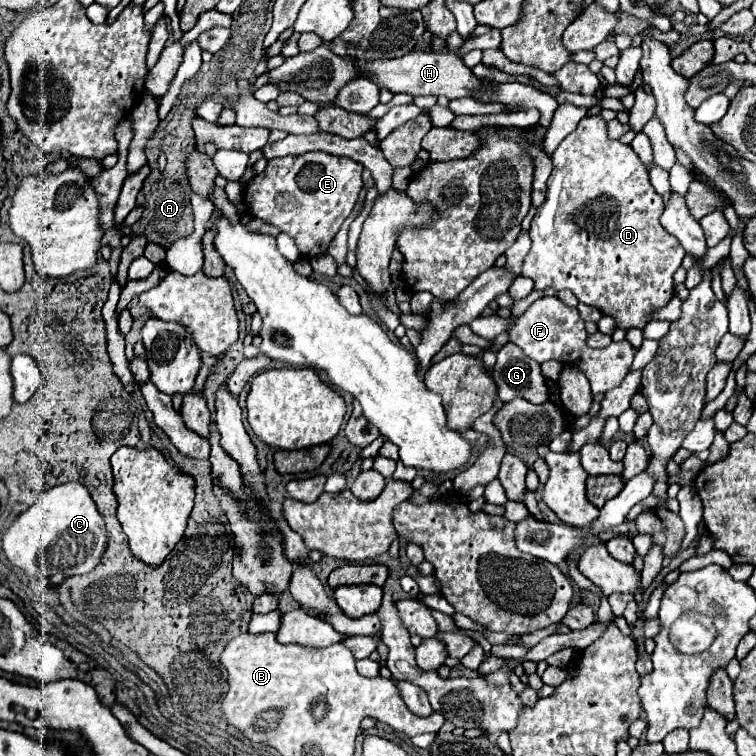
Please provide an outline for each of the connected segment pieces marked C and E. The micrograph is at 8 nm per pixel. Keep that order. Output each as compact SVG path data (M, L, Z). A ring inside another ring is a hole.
M64 483L48 489L40 499L16 521L2 537L2 549L14 567L24 569L30 577L52 577L64 573L66 577L90 573L108 547L108 533L96 503L82 483Z
M324 151L304 153L300 157L276 157L268 161L264 173L242 185L242 199L248 213L262 219L296 241L300 255L316 257L326 253L340 225L352 213L362 191L364 167L348 157L328 155Z

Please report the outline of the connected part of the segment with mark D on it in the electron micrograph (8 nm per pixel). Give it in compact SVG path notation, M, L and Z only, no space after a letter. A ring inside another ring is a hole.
M598 115L584 117L556 147L550 159L554 169L548 179L546 199L536 209L530 225L532 249L524 259L522 275L530 277L538 291L570 289L580 303L598 307L604 315L612 315L622 329L642 329L646 315L672 299L673 275L686 255L676 237L660 225L664 199L652 187L646 165L630 145L608 139L606 121Z

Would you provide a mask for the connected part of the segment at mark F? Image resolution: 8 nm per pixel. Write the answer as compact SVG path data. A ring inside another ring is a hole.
M546 295L536 299L520 317L512 319L504 319L500 315L488 315L488 317L476 317L470 323L472 331L488 341L492 341L494 337L498 337L500 333L508 333L512 337L512 343L516 343L530 359L544 363L544 361L560 361L562 365L576 365L590 381L592 385L592 393L608 393L610 389L614 389L616 385L620 385L620 381L628 375L630 367L632 367L632 359L636 355L636 349L626 341L612 341L608 347L604 349L592 349L586 345L588 333L584 329L584 319L580 317L576 307L568 307L566 303L562 303L558 297L554 295Z

